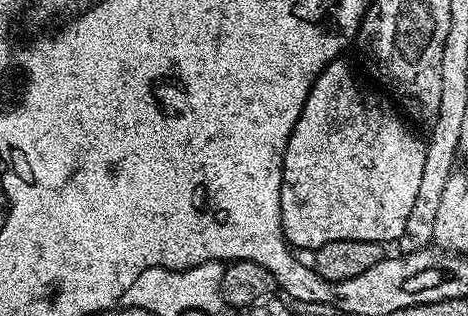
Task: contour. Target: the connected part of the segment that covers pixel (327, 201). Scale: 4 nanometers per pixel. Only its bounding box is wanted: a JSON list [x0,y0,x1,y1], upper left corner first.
[281,59,425,250]

